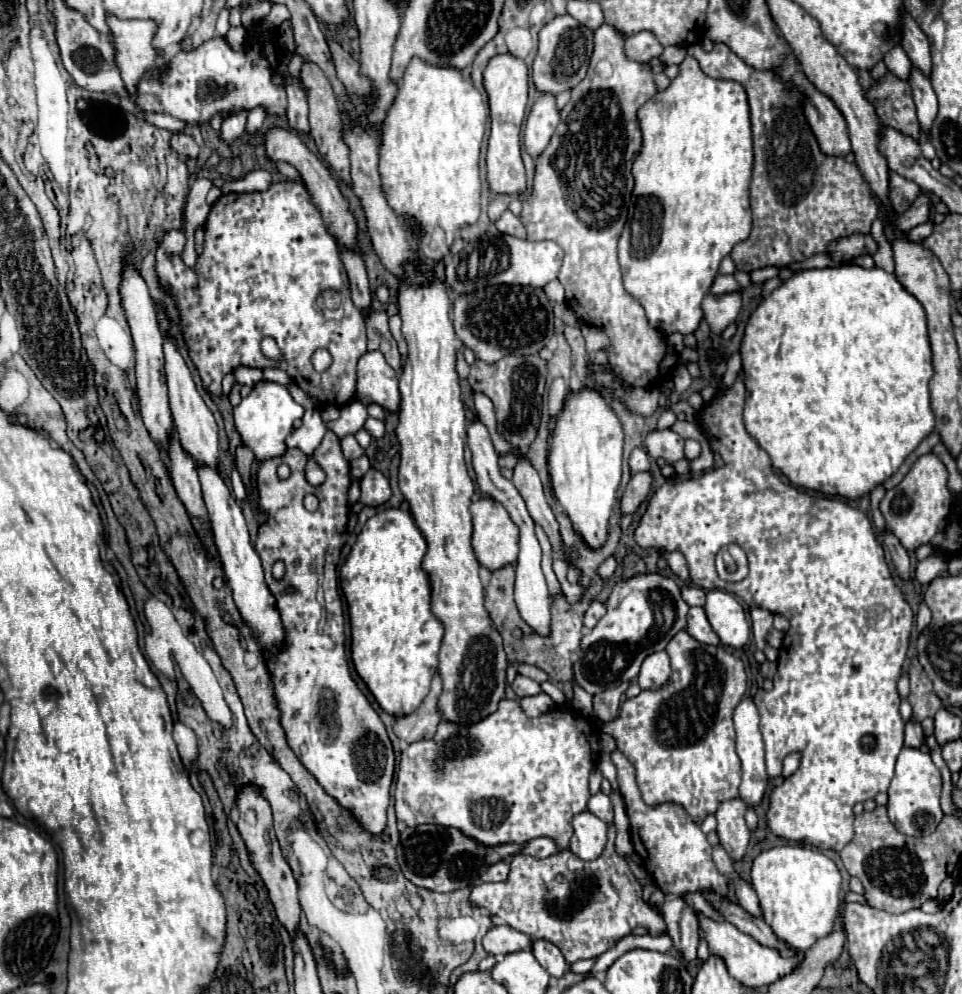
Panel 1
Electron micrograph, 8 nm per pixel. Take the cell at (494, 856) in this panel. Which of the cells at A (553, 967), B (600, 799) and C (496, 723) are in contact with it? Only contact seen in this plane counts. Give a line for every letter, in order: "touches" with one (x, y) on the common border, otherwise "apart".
A: apart
B: apart
C: touches (465, 834)

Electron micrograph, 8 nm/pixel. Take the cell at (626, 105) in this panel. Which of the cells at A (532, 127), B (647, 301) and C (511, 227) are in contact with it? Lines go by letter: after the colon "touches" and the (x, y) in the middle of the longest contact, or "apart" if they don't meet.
A: touches (552, 135)
B: touches (635, 159)
C: touches (523, 226)

